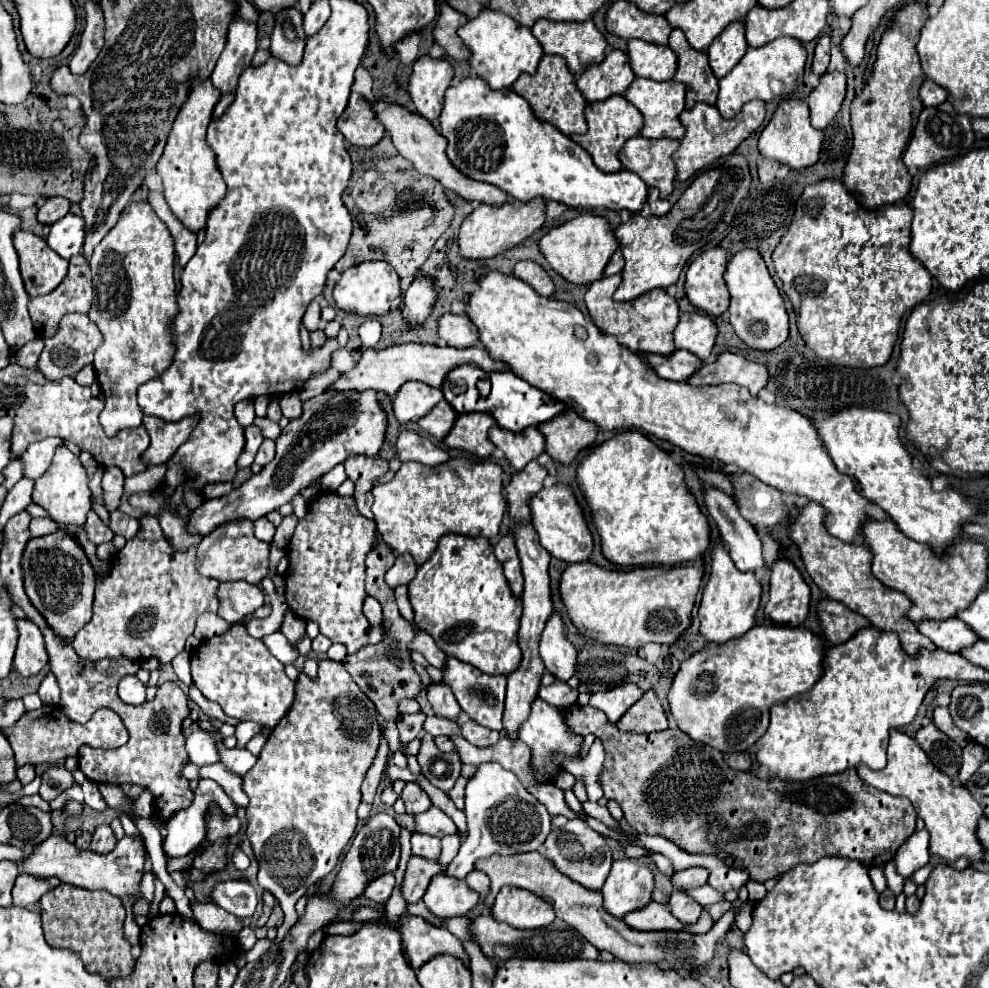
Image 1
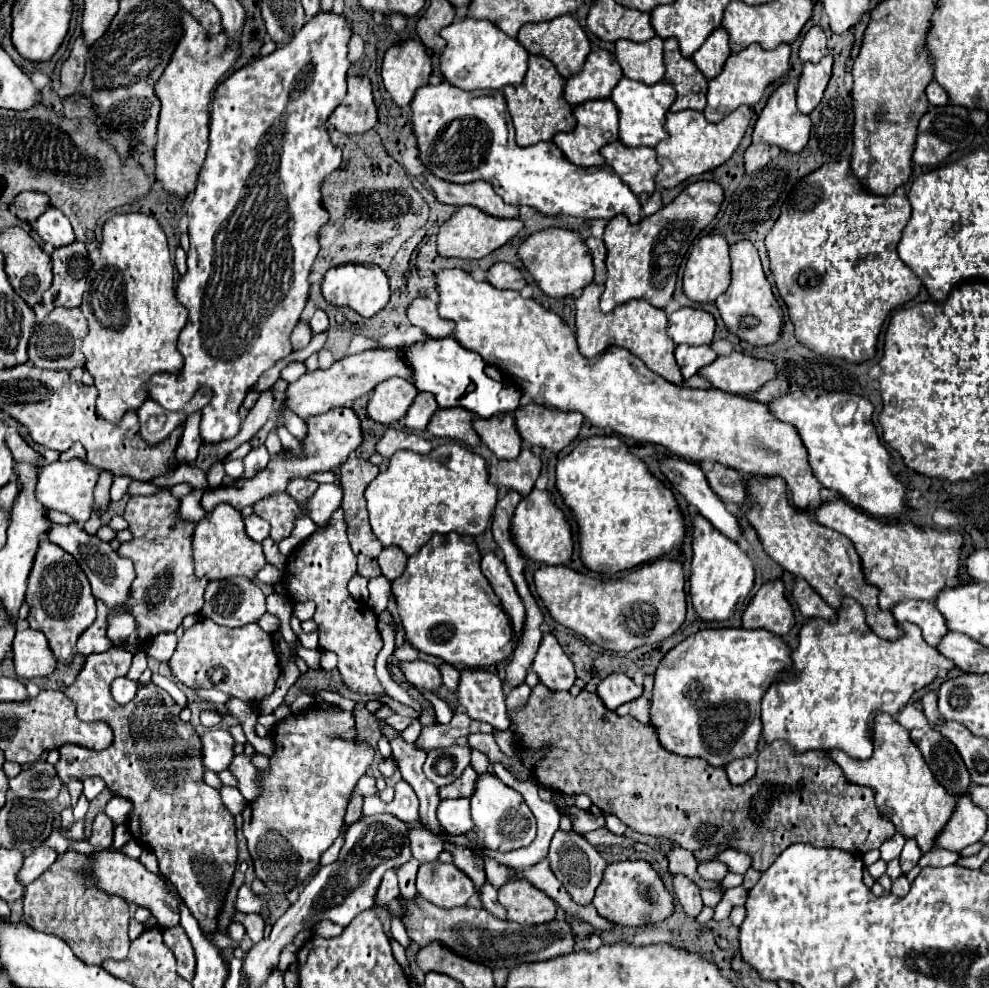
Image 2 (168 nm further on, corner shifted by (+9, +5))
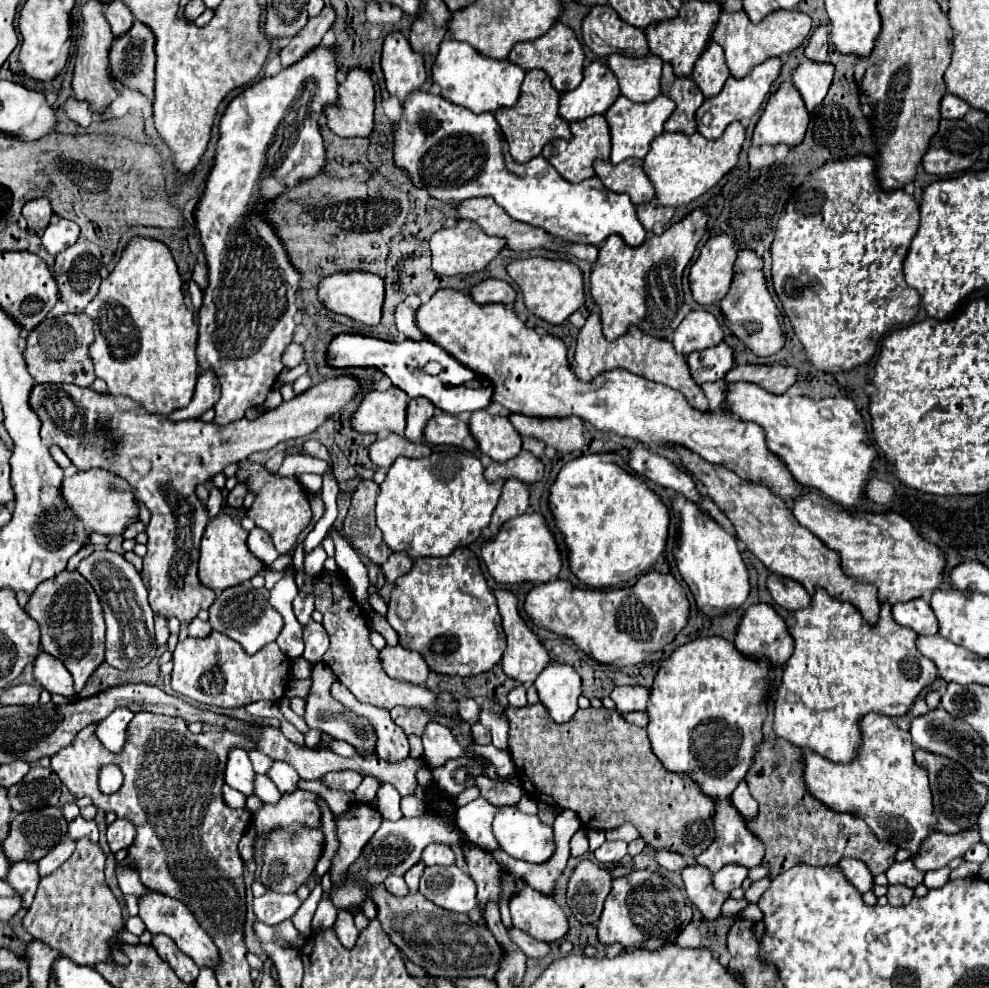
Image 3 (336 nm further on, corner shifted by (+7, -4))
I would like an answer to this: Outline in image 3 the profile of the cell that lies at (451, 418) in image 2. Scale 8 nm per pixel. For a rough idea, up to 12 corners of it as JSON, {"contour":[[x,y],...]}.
{"contour":[[436,413],[426,429],[426,443],[456,445],[476,451],[462,417]]}

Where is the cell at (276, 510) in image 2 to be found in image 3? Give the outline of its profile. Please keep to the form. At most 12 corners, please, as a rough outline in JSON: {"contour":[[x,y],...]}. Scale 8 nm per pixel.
{"contour":[[244,461],[238,481],[254,483],[248,517],[280,555],[312,519],[296,479]]}

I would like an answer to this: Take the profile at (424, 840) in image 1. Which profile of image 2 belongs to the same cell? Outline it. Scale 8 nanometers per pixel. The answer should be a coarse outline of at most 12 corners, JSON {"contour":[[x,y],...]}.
{"contour":[[410,828],[412,856],[438,860],[442,840],[426,828]]}

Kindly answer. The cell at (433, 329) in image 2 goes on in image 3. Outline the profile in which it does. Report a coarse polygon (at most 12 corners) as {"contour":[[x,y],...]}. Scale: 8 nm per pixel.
{"contour":[[410,295],[396,307],[396,327],[408,339],[422,341],[416,325],[420,297]]}

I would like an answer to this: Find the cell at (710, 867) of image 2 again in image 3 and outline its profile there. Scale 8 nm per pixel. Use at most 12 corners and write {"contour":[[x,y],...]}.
{"contour":[[732,863],[714,873],[716,891],[730,893],[746,879],[746,869]]}

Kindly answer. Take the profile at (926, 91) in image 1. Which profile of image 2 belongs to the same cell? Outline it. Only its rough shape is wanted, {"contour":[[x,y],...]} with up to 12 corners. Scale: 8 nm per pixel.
{"contour":[[934,80],[928,88],[928,100],[934,106],[948,104],[946,90]]}

